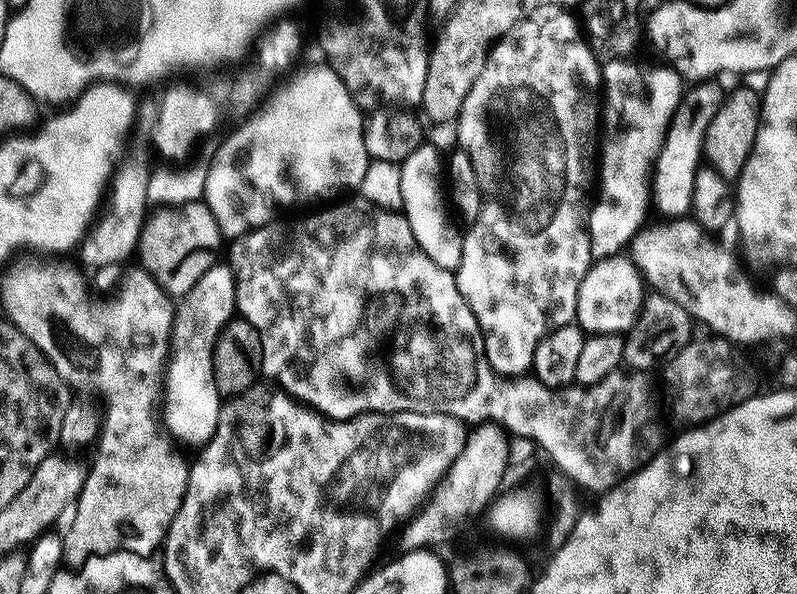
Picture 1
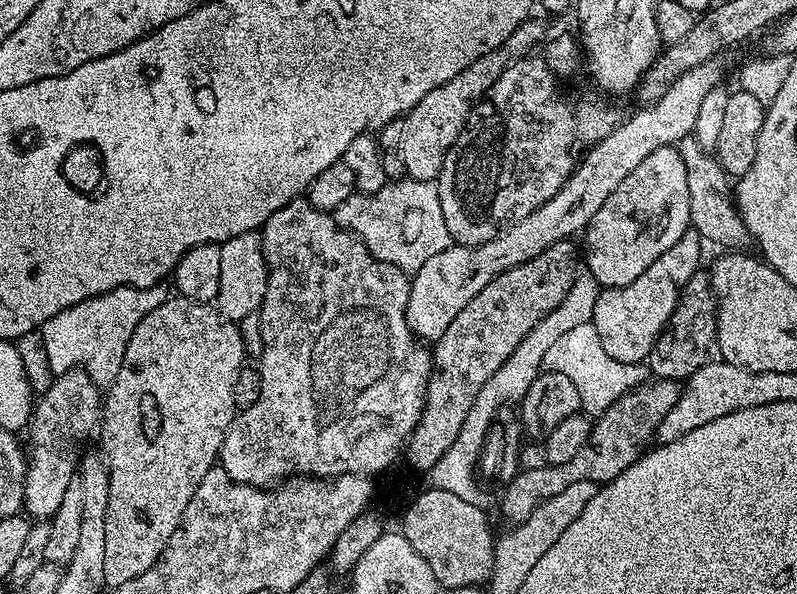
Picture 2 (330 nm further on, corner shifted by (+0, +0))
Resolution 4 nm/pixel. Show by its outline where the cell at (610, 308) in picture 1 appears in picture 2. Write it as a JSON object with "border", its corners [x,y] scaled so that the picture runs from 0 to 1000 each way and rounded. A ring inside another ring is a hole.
{"border":[[[863,382],[795,475],[779,485],[758,485],[747,510],[743,547],[750,556],[750,569],[755,576],[755,589],[765,596],[765,603],[775,603],[775,609],[803,613],[812,608],[821,576],[836,549],[841,529],[853,500],[853,485],[866,475],[872,458],[880,456],[878,416],[881,406],[872,384]]]}

